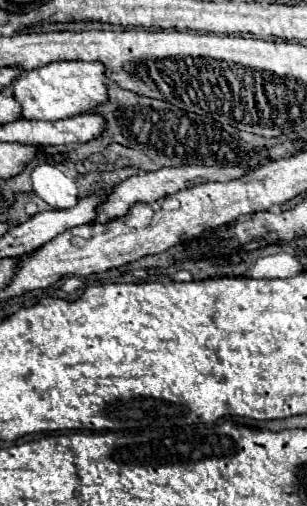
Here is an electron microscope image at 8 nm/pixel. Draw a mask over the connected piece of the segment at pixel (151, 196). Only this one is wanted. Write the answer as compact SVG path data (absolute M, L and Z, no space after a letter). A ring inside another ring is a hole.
M250 162L250 166L242 166L242 168L210 168L210 166L180 166L180 168L162 168L162 170L156 170L156 172L140 172L116 186L110 188L110 194L106 196L106 200L96 208L96 218L94 222L98 224L104 224L104 222L110 222L114 218L122 218L128 208L136 202L142 202L142 204L150 204L150 202L156 202L156 200L162 200L164 196L168 194L174 194L178 190L184 190L184 188L190 188L190 186L196 186L196 184L202 184L202 182L210 182L210 180L218 180L218 182L226 182L226 180L234 180L234 178L240 178L242 174L246 174L250 168L254 168L256 162Z

